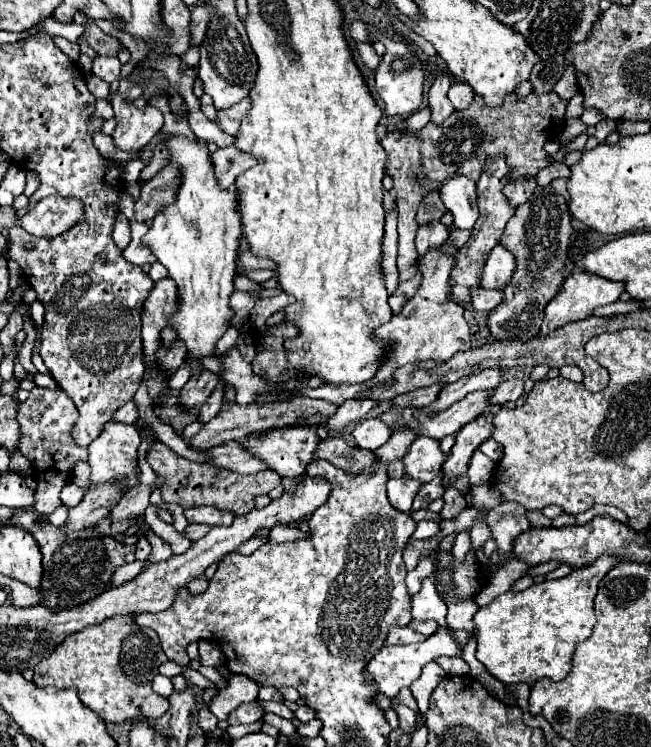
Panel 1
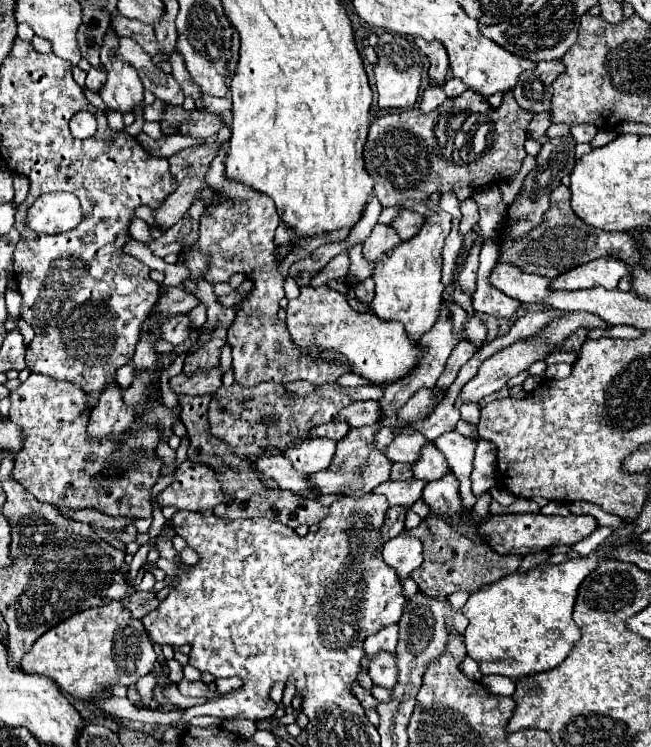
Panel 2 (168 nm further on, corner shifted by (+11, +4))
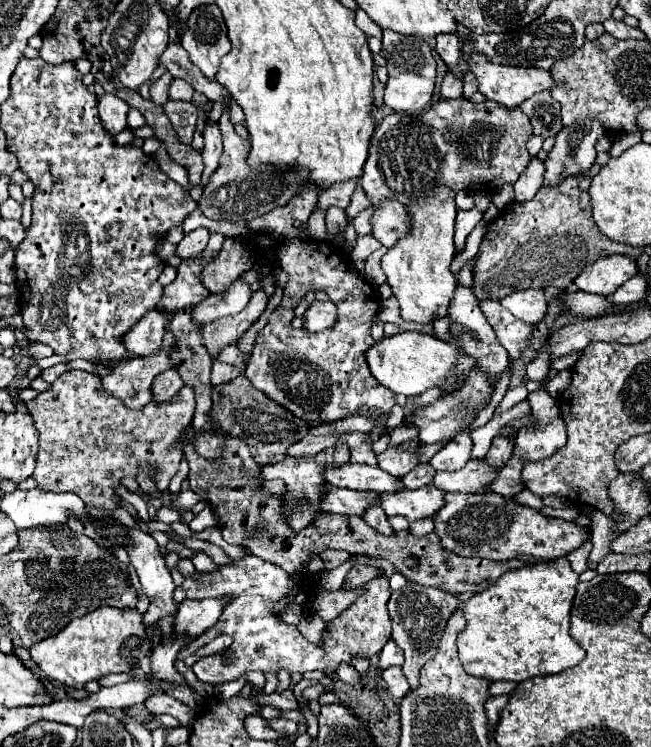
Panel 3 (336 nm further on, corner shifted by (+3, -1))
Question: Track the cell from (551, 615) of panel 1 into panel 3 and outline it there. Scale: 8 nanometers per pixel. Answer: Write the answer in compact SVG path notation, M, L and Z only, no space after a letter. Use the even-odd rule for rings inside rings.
M565 557L529 565L523 569L507 571L497 579L493 587L487 591L481 591L473 595L469 601L465 601L463 615L467 619L465 631L457 639L459 647L459 659L469 675L483 677L489 681L513 681L521 683L525 679L537 677L537 675L555 675L569 667L575 667L583 661L585 651L581 645L571 637L571 607L575 597L575 587L579 583L579 575L571 569L569 561Z

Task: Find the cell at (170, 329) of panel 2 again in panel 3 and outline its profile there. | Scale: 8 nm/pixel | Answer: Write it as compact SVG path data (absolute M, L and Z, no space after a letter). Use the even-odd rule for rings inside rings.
M237 279L225 293L209 295L209 299L205 299L205 303L199 303L197 307L193 307L191 319L197 325L205 325L205 323L221 319L225 315L233 315L247 305L249 297L251 297L249 285L245 285L241 279Z

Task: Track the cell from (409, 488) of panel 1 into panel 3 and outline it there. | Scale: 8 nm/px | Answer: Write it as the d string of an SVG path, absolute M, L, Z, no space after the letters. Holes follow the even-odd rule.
M425 485L421 489L401 489L395 493L381 493L381 509L391 515L403 515L409 521L431 517L443 505L443 491L435 485Z

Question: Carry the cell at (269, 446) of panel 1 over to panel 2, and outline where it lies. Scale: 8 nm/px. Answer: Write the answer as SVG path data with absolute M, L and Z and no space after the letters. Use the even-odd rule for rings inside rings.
M307 438L297 442L285 452L285 458L291 460L293 468L305 474L315 474L327 470L335 456L335 440L329 438Z

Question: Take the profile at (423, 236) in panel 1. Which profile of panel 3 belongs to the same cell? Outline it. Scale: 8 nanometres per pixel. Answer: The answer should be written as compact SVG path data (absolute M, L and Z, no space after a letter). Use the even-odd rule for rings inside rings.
M381 203L371 221L373 237L385 247L393 247L411 231L411 215L403 203Z

